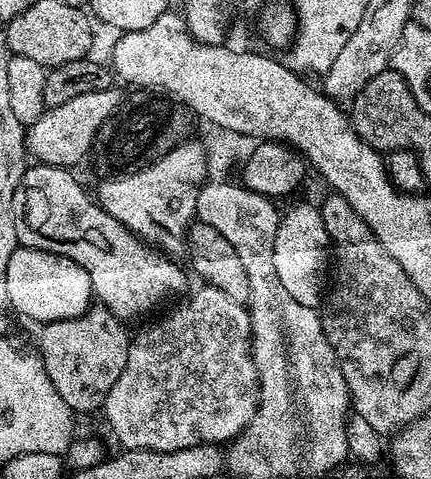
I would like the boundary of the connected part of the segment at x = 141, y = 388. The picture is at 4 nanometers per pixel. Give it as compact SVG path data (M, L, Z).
M200 286L200 289L189 298L185 304L180 304L169 316L161 318L157 324L152 324L149 328L144 328L140 333L131 337L128 345L128 357L126 358L126 370L122 370L118 382L114 382L114 390L106 398L102 409L102 416L108 419L108 424L112 427L112 432L121 440L125 449L145 448L155 452L169 452L170 450L182 450L190 446L199 444L219 444L231 442L243 432L244 427L249 424L256 413L256 405L260 402L260 379L254 366L252 357L252 331L250 330L250 318L248 317L247 307L234 298L222 294L222 290Z

